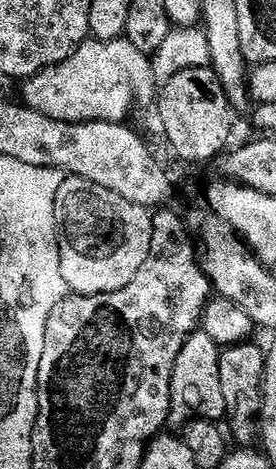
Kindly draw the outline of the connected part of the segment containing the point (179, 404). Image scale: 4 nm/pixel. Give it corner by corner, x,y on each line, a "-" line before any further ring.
199,328
188,336
176,364
172,368
172,388
170,389
169,429
182,432
195,419
221,423
226,418
226,401
224,387
220,381
220,347
211,336

